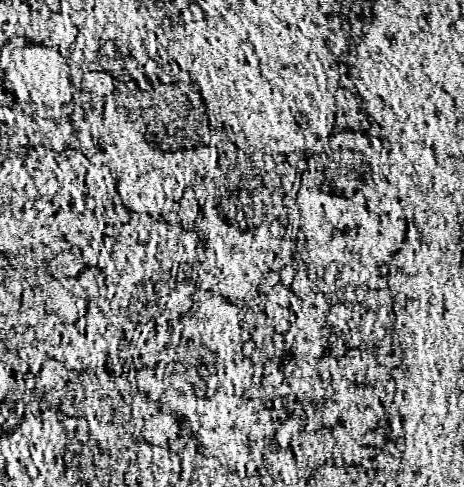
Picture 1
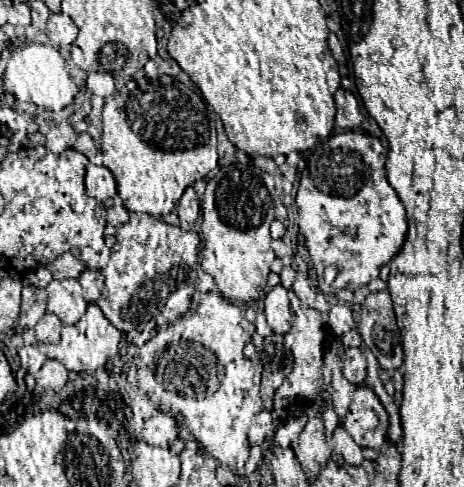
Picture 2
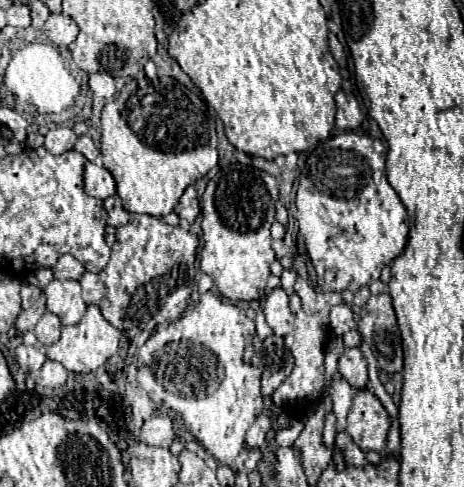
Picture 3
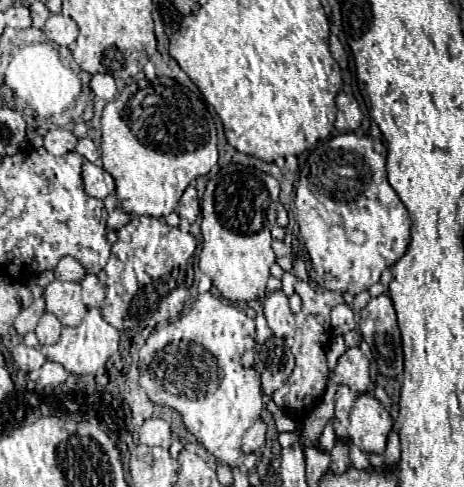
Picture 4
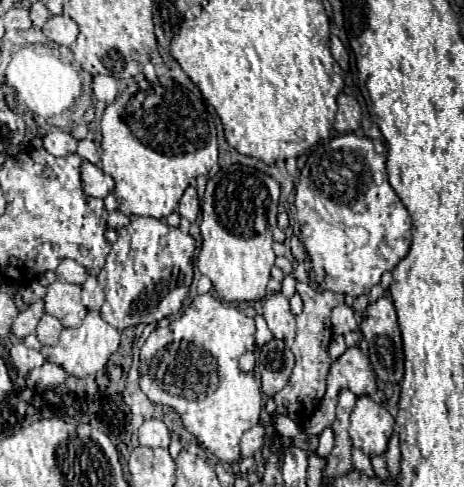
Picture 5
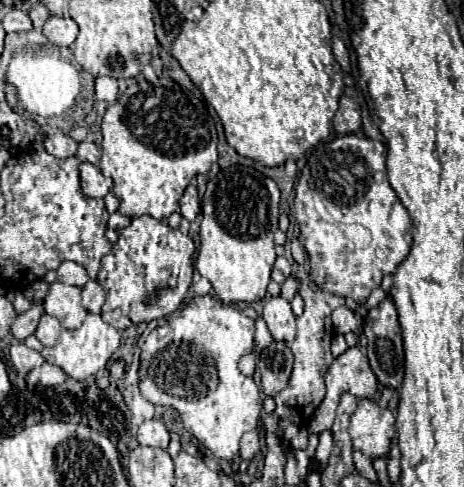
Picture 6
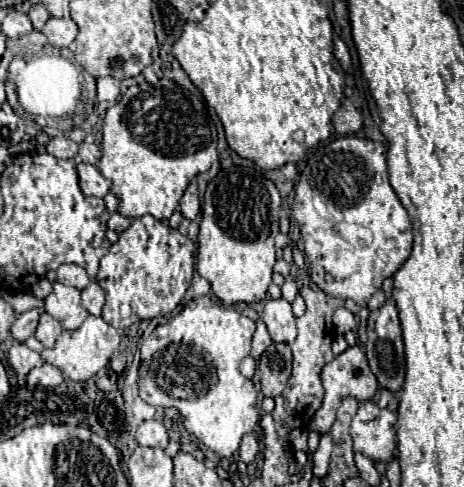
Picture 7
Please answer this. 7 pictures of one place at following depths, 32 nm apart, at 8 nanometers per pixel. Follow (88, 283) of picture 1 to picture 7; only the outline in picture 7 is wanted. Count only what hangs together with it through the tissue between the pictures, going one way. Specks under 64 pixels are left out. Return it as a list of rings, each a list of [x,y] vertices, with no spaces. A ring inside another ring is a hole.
[[[90,282],[88,288],[82,290],[82,306],[88,314],[100,316],[104,306],[104,290],[98,286],[98,282]]]

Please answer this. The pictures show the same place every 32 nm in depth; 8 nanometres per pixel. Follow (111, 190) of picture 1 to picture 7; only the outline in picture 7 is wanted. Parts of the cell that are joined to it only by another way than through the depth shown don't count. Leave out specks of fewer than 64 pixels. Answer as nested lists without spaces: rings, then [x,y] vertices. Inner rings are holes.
[[[80,162],[76,166],[78,170],[78,182],[80,182],[80,190],[84,196],[98,196],[98,198],[104,198],[110,190],[110,180],[106,180],[100,170],[92,164],[84,164]]]

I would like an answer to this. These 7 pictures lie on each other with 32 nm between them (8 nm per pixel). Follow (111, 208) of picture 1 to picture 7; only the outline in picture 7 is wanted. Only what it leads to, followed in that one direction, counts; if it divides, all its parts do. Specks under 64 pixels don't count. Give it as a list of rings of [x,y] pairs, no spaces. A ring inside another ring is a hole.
[[[114,212],[114,214],[110,216],[110,220],[108,220],[108,228],[114,230],[116,234],[120,234],[120,232],[124,232],[124,230],[130,228],[130,220],[124,218],[124,216],[120,216],[118,212]]]

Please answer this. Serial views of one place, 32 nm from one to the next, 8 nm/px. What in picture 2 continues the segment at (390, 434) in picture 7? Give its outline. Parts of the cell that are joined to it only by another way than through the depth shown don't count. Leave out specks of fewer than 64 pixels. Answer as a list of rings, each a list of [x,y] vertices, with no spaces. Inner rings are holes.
[[[364,386],[352,392],[352,402],[342,424],[360,448],[378,450],[386,444],[388,414],[382,408],[378,396]]]

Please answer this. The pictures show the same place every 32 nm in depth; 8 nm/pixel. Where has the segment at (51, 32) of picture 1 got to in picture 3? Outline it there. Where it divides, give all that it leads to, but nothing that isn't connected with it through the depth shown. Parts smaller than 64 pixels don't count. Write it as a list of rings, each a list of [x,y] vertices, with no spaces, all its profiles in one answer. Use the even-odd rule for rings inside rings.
[[[50,14],[50,18],[44,24],[44,32],[48,40],[56,46],[70,46],[78,36],[78,26],[70,16]]]

